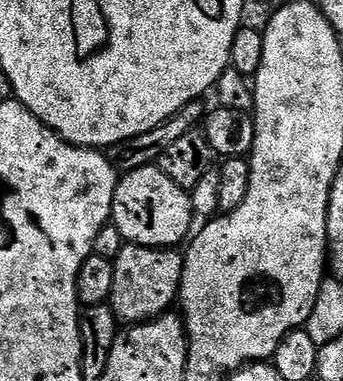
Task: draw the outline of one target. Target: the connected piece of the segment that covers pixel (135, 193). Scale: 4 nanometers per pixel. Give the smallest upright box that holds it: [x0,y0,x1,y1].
[111,165,194,249]

